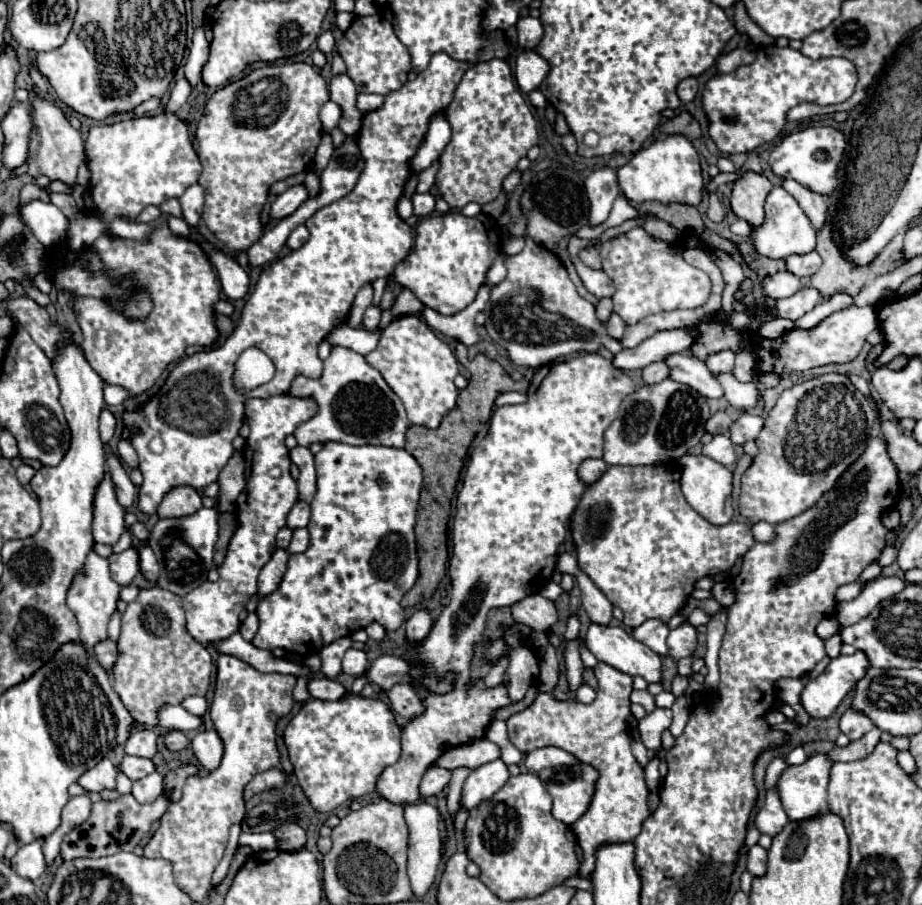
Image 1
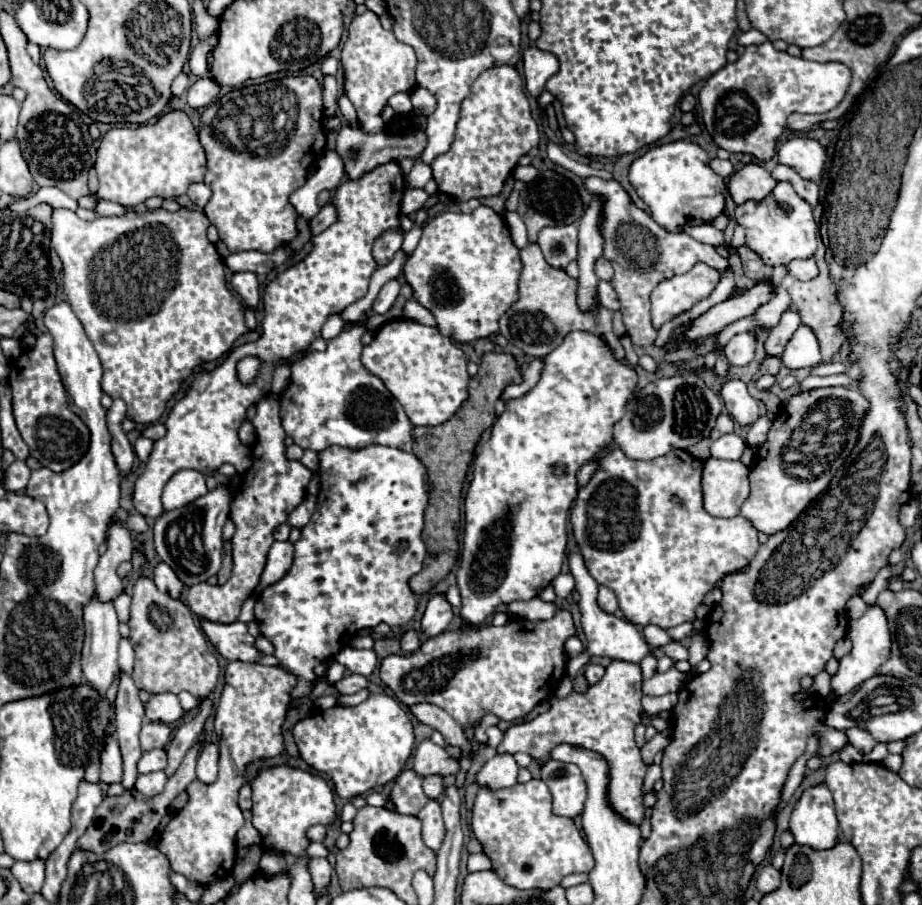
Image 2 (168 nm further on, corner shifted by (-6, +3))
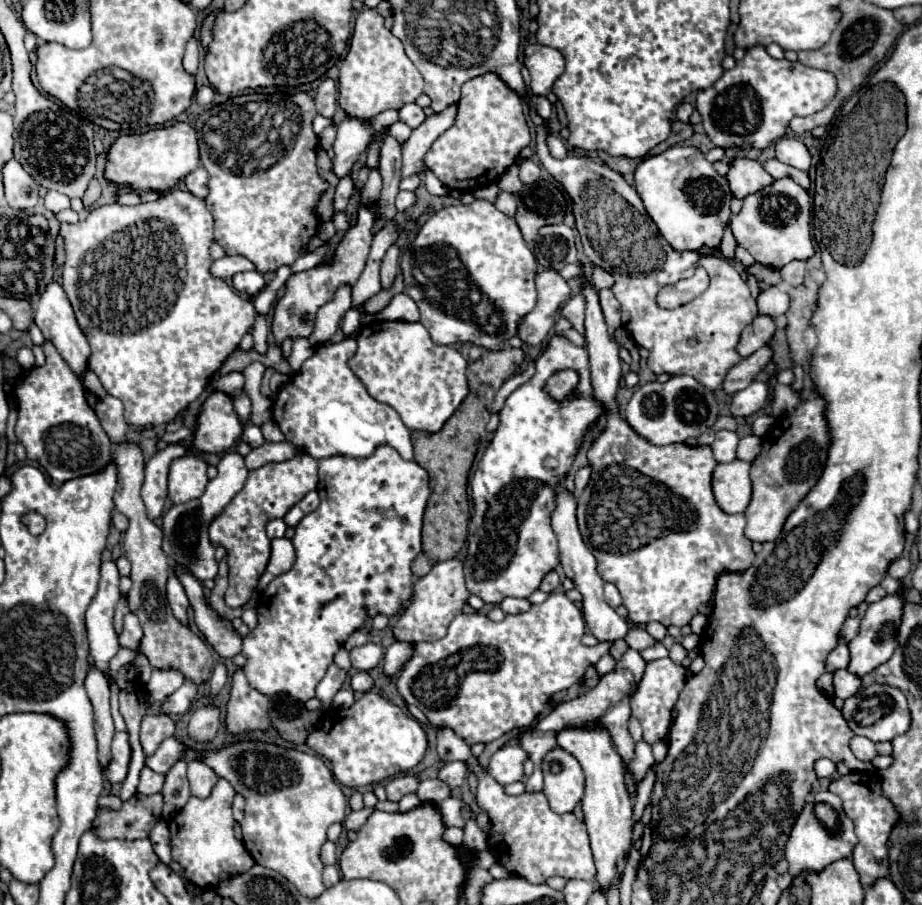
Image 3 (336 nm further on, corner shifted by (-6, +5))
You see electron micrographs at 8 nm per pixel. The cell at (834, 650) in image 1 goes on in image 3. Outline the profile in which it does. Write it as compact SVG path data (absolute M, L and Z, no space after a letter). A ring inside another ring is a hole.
M835 670L833 672L833 688L835 688L833 696L845 700L849 696L855 696L859 686L861 686L861 680L857 676L849 674L847 670Z

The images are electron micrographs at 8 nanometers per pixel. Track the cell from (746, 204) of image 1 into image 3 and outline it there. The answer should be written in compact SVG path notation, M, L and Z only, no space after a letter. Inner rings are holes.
M737 158L727 172L727 180L735 198L745 198L747 194L767 188L767 184L773 184L773 178L765 172L765 168L749 158Z

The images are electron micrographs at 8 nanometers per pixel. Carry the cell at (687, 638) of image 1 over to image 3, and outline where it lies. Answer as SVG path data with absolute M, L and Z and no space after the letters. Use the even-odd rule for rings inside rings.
M661 658L661 660L655 660L655 662L649 662L647 664L645 674L643 674L643 680L639 682L639 686L637 686L637 690L635 690L633 698L631 698L633 716L641 722L641 726L643 726L643 740L647 744L653 744L657 740L663 740L667 736L669 726L671 726L671 712L673 712L677 694L683 688L687 676L689 676L687 670L685 668L679 668L669 658ZM637 694L645 694L645 696L637 698Z

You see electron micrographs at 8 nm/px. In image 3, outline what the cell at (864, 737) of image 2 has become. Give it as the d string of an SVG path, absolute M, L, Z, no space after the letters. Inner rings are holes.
M853 736L851 738L851 750L859 760L873 760L877 756L875 744L867 740L865 736Z

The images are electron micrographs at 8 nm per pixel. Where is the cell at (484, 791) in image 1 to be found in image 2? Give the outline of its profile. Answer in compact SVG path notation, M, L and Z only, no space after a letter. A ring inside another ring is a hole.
M497 754L477 774L477 784L487 788L507 788L517 784L517 762L511 754Z

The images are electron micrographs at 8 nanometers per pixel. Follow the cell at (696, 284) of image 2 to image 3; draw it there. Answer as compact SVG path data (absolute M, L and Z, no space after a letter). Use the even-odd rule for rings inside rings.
M697 268L697 272L687 278L687 280L679 280L671 286L665 286L659 296L657 296L657 304L661 308L679 308L685 306L687 302L695 300L697 296L701 296L709 286L709 276L703 268Z

